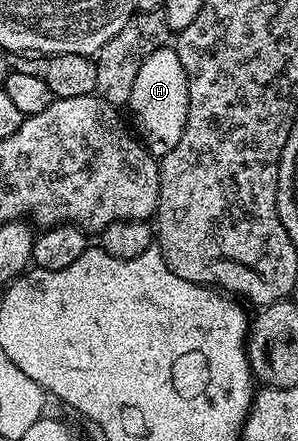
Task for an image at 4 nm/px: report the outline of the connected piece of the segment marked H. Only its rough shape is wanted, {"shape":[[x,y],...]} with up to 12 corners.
{"shape":[[175,47],[147,56],[128,106],[152,156],[178,144],[189,86]]}

